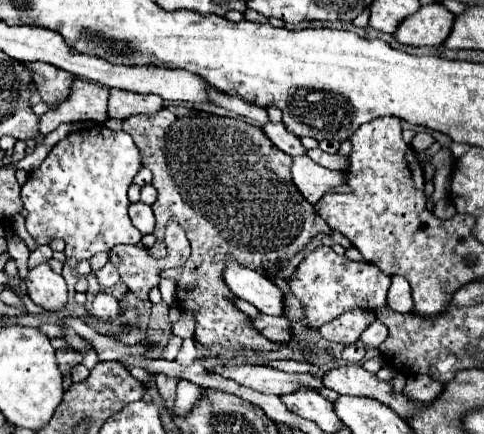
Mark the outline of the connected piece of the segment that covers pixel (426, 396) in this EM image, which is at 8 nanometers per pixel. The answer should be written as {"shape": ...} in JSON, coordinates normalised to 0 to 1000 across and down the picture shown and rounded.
{"shape":[[[884,864],[847,869],[843,882],[839,882],[839,892],[835,892],[835,906],[843,906],[847,919],[872,924],[872,929],[888,929],[888,924],[905,919],[913,910],[913,901],[917,901],[917,882],[897,878]]]}

